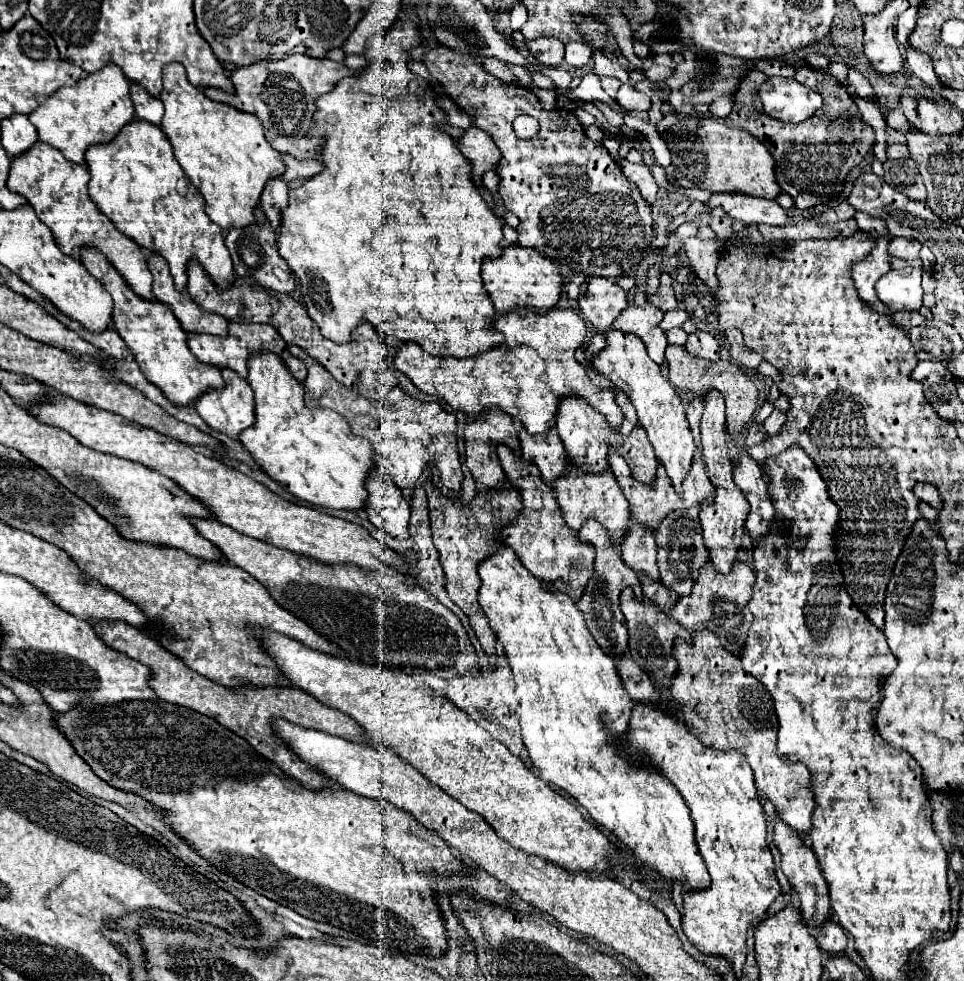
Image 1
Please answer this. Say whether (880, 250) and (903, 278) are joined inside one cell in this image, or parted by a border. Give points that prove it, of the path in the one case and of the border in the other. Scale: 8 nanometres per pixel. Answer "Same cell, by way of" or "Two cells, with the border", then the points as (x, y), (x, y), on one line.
Two cells, with the border (891, 270), (877, 281), (875, 291), (879, 301), (886, 305), (892, 314)

